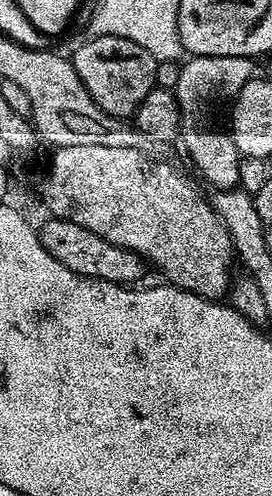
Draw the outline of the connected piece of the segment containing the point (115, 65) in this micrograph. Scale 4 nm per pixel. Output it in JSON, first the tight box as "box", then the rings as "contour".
{"box":[70,34,156,119],"contour":[[[101,34],[89,39],[70,54],[72,67],[102,112],[115,118],[131,119],[142,100],[146,100],[148,93],[156,86],[156,58],[150,56],[142,44],[134,44],[134,40]]]}

